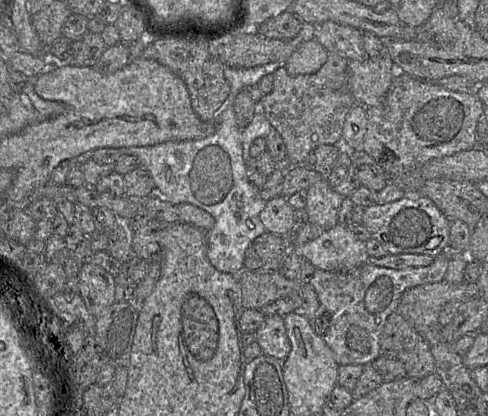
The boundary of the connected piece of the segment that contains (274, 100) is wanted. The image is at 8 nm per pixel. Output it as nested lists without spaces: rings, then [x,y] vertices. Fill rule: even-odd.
[[[329,53],[327,61],[314,74],[291,76],[285,66],[279,67],[274,73],[273,89],[259,103],[269,123],[284,140],[287,150],[287,163],[303,165],[309,154],[320,145],[340,145],[343,127],[350,110],[355,106],[354,98],[348,87],[349,60],[339,54]]]

